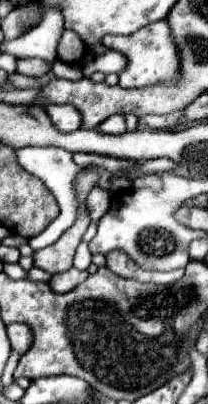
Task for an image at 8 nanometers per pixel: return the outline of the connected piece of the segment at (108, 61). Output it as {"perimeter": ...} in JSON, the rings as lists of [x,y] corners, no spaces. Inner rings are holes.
{"perimeter":[[[108,50],[103,55],[100,55],[94,59],[94,63],[88,64],[85,69],[82,69],[83,75],[90,77],[94,72],[102,72],[108,74],[108,72],[120,72],[124,70],[127,65],[127,59],[119,52]]]}

